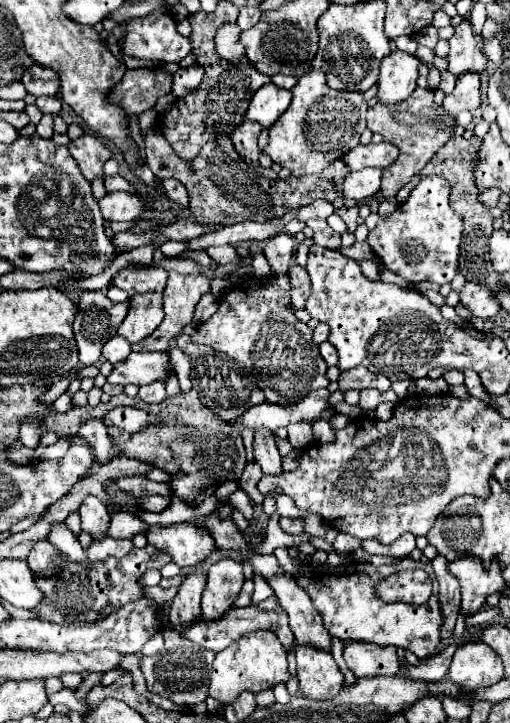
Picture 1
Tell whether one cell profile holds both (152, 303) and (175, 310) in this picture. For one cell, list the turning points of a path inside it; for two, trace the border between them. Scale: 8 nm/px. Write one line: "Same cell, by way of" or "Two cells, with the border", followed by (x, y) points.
Two cells, with the border (131, 344), (142, 342), (164, 320), (163, 292)

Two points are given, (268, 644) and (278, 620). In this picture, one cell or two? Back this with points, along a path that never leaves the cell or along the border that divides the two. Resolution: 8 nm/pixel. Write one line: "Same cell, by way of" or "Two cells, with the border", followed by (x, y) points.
Two cells, with the border (215, 654), (229, 647), (242, 635), (263, 628), (274, 631), (277, 638), (280, 638), (284, 649), (287, 650)

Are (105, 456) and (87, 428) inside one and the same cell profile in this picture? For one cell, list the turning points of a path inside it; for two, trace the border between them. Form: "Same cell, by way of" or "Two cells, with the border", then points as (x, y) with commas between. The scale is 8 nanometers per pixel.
Same cell, by way of (99, 430)

